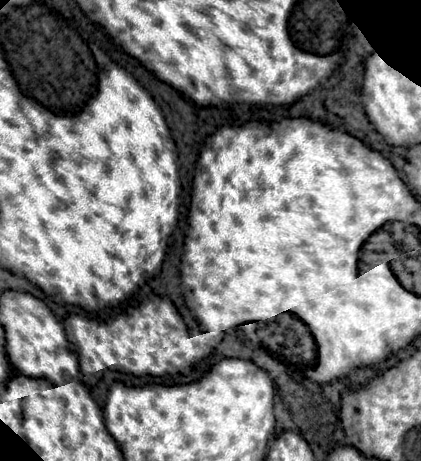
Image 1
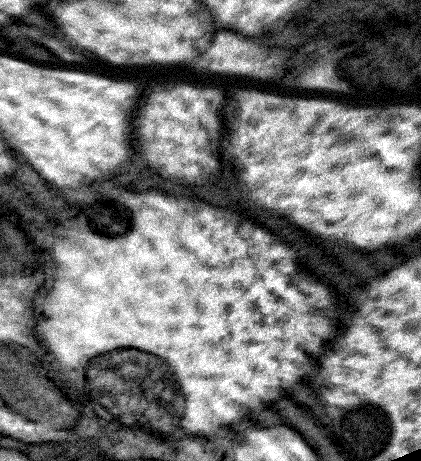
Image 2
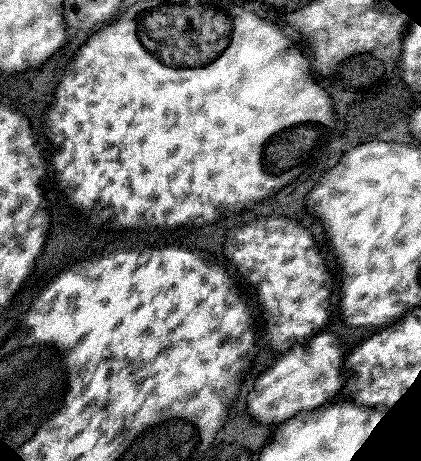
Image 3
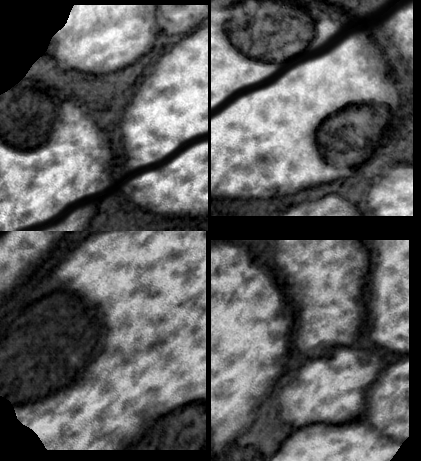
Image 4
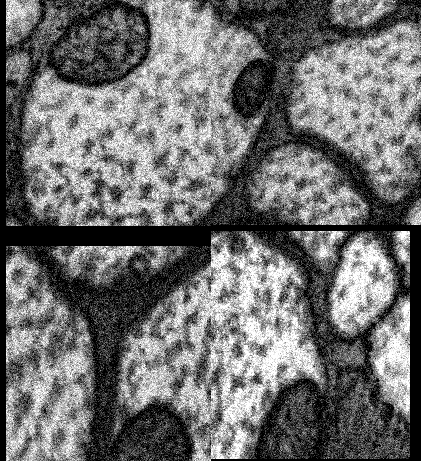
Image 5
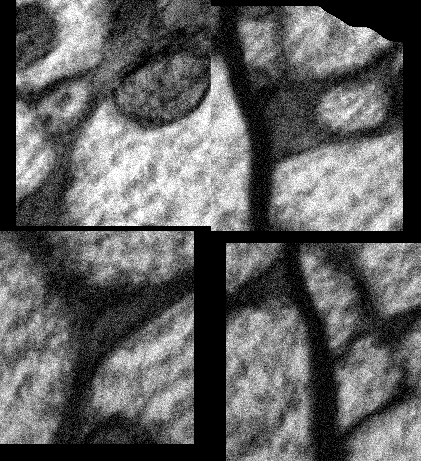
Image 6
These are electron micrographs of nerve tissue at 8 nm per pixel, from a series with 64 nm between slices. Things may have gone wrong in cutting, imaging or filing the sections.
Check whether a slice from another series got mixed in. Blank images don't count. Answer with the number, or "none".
none

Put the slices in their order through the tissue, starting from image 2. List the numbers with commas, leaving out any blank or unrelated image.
2, 5, 3, 6, 1, 4

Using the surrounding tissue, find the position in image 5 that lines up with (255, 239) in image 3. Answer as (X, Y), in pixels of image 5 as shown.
(274, 173)

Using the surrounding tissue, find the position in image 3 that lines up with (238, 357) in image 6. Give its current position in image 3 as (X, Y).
(154, 286)

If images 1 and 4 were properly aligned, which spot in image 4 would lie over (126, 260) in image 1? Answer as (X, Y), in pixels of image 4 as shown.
(232, 285)

